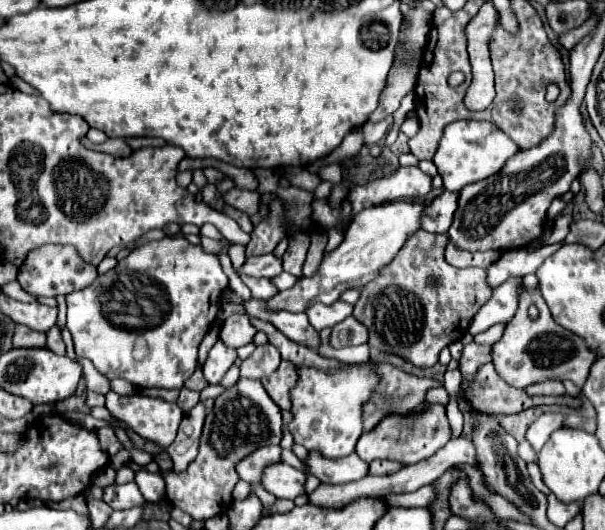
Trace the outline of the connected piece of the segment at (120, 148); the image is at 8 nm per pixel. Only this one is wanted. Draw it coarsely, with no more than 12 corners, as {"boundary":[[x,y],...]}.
{"boundary":[[85,136],[87,148],[127,157],[133,152],[123,138],[108,138],[95,145]]}

